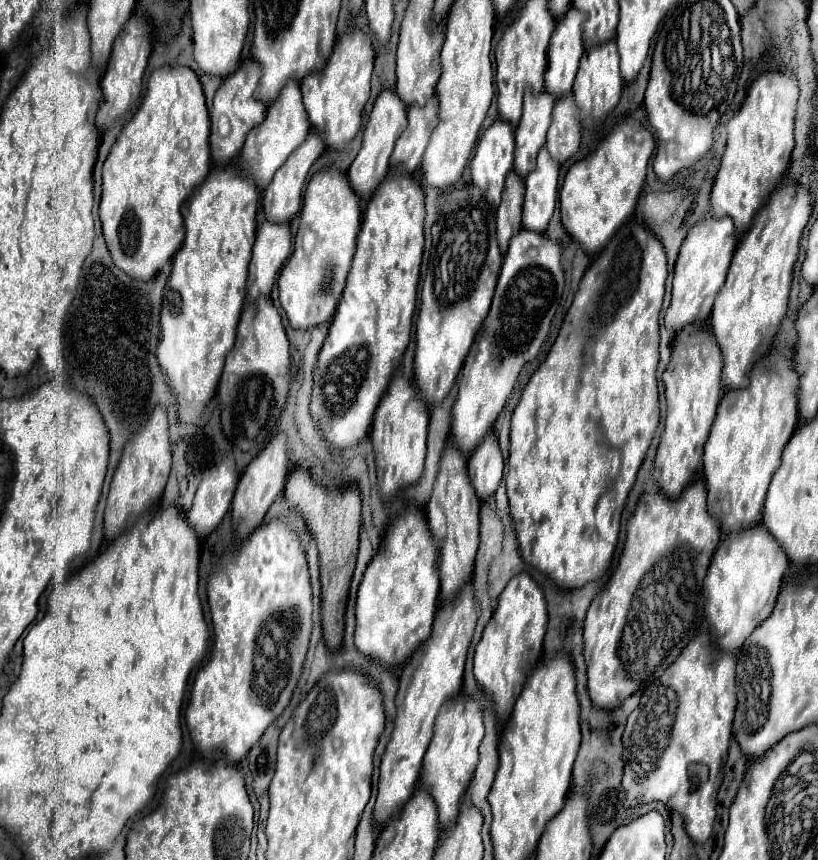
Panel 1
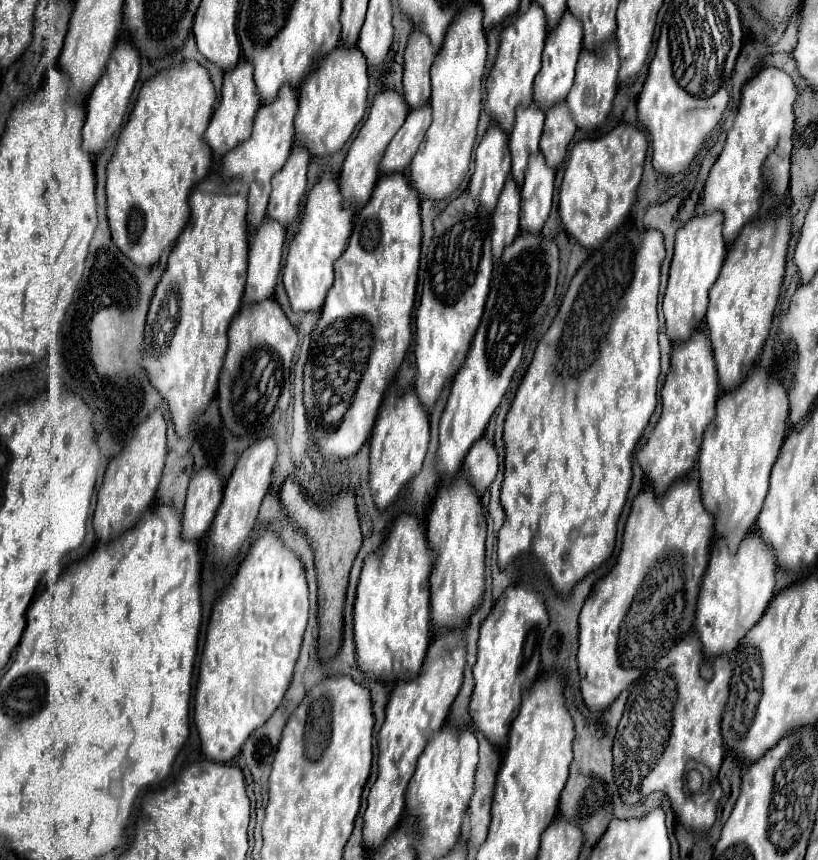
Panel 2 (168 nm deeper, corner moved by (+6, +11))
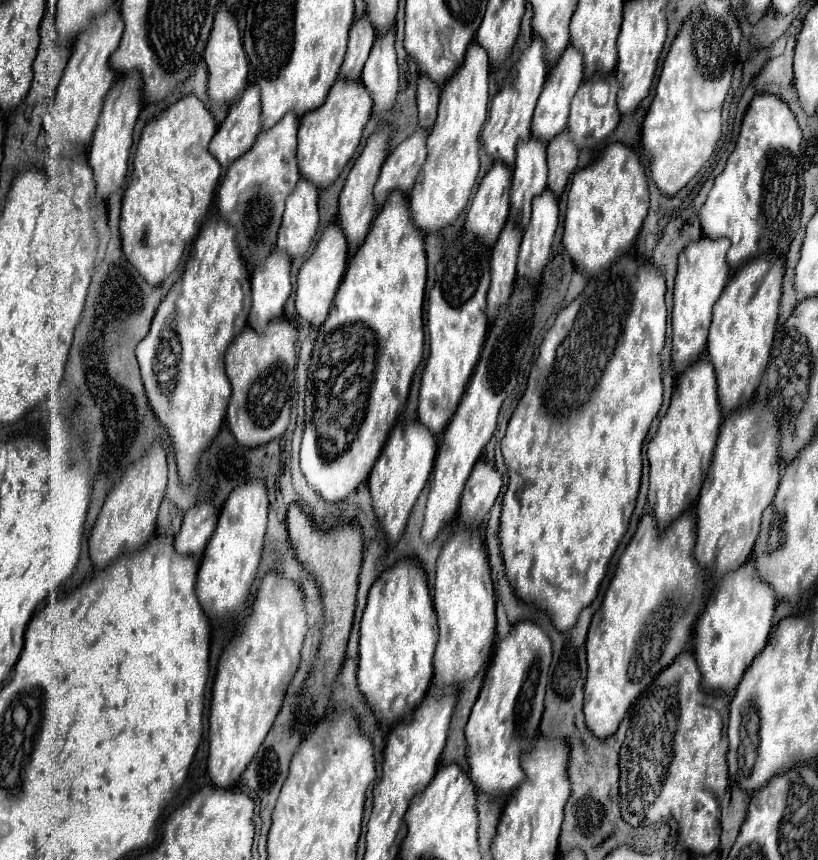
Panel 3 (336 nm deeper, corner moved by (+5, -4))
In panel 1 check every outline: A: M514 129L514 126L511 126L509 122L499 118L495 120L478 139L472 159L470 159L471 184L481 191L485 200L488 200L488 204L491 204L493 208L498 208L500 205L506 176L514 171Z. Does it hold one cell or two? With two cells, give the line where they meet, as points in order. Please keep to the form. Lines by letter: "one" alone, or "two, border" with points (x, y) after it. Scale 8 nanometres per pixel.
A: one

